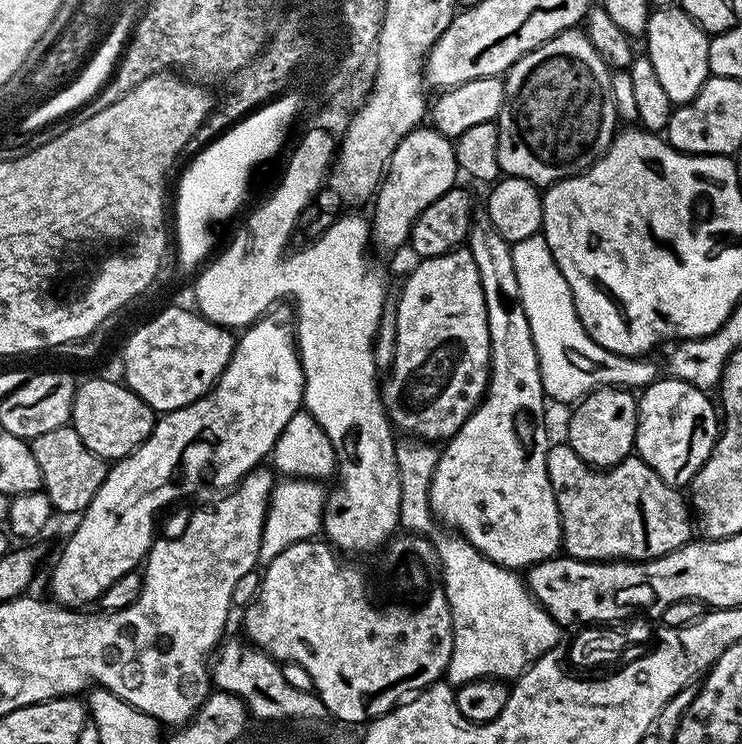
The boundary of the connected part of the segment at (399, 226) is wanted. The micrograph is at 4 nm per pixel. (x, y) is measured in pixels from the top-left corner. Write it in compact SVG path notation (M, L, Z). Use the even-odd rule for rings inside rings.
M421 126L415 128L410 134L406 134L406 138L402 138L402 142L398 142L398 150L394 150L394 154L388 163L388 171L384 173L380 187L374 197L374 203L371 205L372 216L370 215L370 236L380 248L392 252L395 248L400 248L409 243L412 234L412 223L420 217L420 212L426 210L426 206L430 202L434 202L434 198L442 198L442 194L446 194L446 190L457 187L458 169L456 167L456 149L453 141L449 137L444 136L431 126Z

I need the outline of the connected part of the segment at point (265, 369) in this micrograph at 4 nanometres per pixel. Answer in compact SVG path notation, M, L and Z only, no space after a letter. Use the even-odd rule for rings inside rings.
M261 318L239 333L226 370L208 393L190 406L163 413L151 434L129 456L122 457L109 467L102 486L98 486L98 494L94 494L92 501L85 506L79 517L80 525L73 530L72 537L64 544L64 553L56 560L51 599L57 605L88 606L84 604L91 600L99 601L105 590L122 578L122 574L135 572L145 563L157 535L156 515L163 508L198 491L204 480L212 480L213 486L219 490L231 490L246 473L261 467L271 457L272 448L286 422L294 413L301 411L304 371L293 329L268 319Z

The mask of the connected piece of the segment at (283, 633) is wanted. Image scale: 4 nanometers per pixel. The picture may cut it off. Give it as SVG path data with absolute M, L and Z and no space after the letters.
M393 535L388 543L379 549L375 557L377 560L372 564L372 588L364 584L363 574L354 565L347 564L344 561L347 559L337 555L331 544L320 538L298 541L282 550L276 558L266 564L262 572L260 588L256 592L256 599L243 609L245 632L243 635L260 651L268 653L273 660L302 666L302 670L310 674L313 689L326 706L328 716L345 726L357 726L356 724L364 726L380 716L385 716L391 708L396 707L405 698L437 683L448 671L448 663L452 657L452 615L444 593L437 545L435 548L430 541L423 540L420 536L400 535Z

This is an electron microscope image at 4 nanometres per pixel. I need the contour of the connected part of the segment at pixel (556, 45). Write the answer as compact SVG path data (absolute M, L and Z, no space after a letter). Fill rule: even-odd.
M583 31L560 32L542 42L542 46L518 58L518 62L508 68L503 81L504 104L494 123L500 129L498 166L504 176L517 176L537 186L557 184L585 172L605 150L612 147L612 138L618 131L612 97L612 72Z

